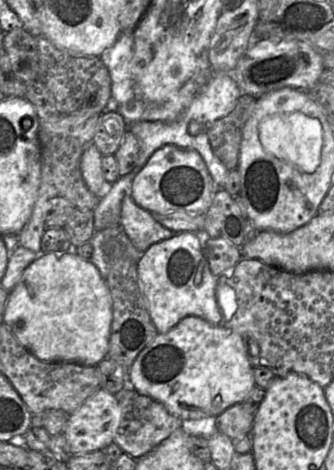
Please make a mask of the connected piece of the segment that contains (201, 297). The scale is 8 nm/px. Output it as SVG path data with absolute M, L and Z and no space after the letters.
M178 232L171 238L152 244L142 253L137 263L137 273L147 309L159 333L167 333L188 316L201 317L214 325L223 324L224 315L217 300L218 278L212 274L204 248L195 233Z

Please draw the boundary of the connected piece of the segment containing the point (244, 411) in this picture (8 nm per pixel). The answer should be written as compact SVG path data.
M237 403L216 417L217 429L232 441L251 437L255 412L246 403Z

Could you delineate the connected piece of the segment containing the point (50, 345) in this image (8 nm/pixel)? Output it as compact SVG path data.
M67 251L39 253L39 257L24 270L18 283L9 291L3 323L11 329L20 344L43 362L75 362L86 366L97 366L108 356L112 318L112 299L106 280L101 276L99 270L91 260L84 260L74 251Z

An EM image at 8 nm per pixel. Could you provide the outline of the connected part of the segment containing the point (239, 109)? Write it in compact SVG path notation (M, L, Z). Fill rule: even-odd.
M242 94L235 108L215 121L209 130L212 150L229 171L238 167L243 128L256 104L257 97Z

